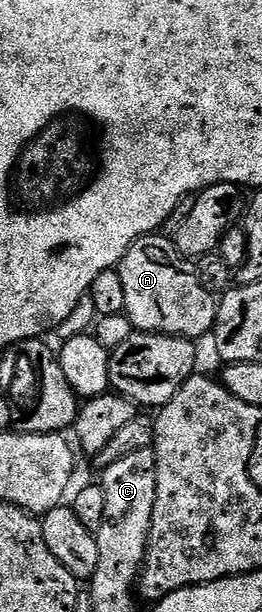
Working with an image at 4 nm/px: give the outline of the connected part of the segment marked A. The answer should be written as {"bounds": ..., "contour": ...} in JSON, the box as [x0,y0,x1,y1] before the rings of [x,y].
{"bounds":[117,234,216,338],"contour":[[[152,234],[135,240],[119,261],[117,270],[125,286],[125,314],[136,330],[200,338],[214,329],[216,297],[201,286],[196,265],[180,254],[174,239]]]}

